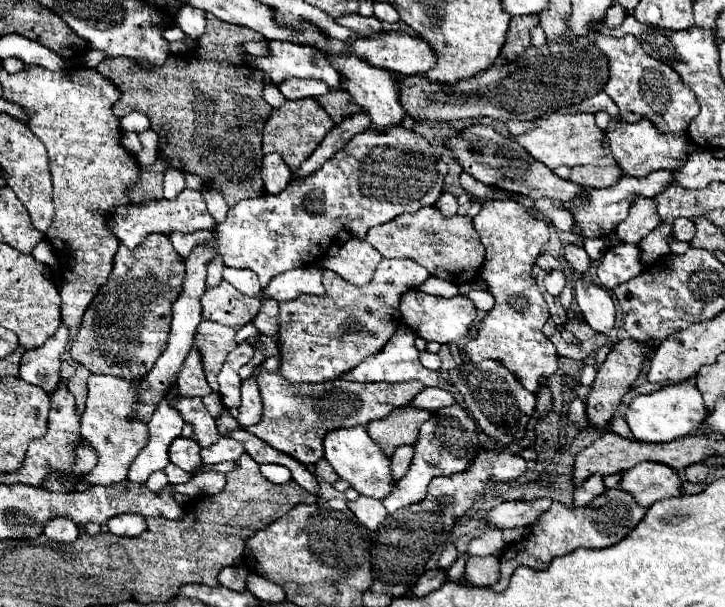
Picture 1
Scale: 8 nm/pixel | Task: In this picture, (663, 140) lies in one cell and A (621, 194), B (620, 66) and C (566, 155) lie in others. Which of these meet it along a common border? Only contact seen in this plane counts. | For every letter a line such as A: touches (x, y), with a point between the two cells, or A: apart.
A: touches (648, 173)
B: touches (653, 125)
C: touches (609, 148)

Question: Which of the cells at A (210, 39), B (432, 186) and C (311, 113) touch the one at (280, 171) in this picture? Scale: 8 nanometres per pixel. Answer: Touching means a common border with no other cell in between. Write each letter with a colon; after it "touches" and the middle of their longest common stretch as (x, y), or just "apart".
A: touches (261, 174)
B: touches (280, 191)
C: touches (282, 158)

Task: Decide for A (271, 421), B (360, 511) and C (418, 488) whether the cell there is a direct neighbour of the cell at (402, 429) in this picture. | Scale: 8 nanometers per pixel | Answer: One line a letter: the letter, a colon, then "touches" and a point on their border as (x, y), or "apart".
A: touches (387, 415)
B: apart
C: touches (420, 427)

